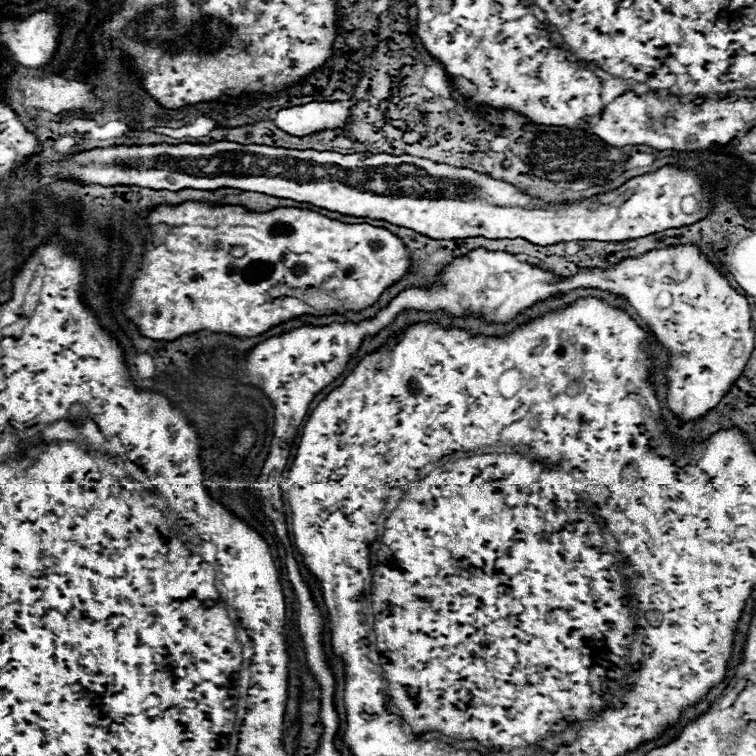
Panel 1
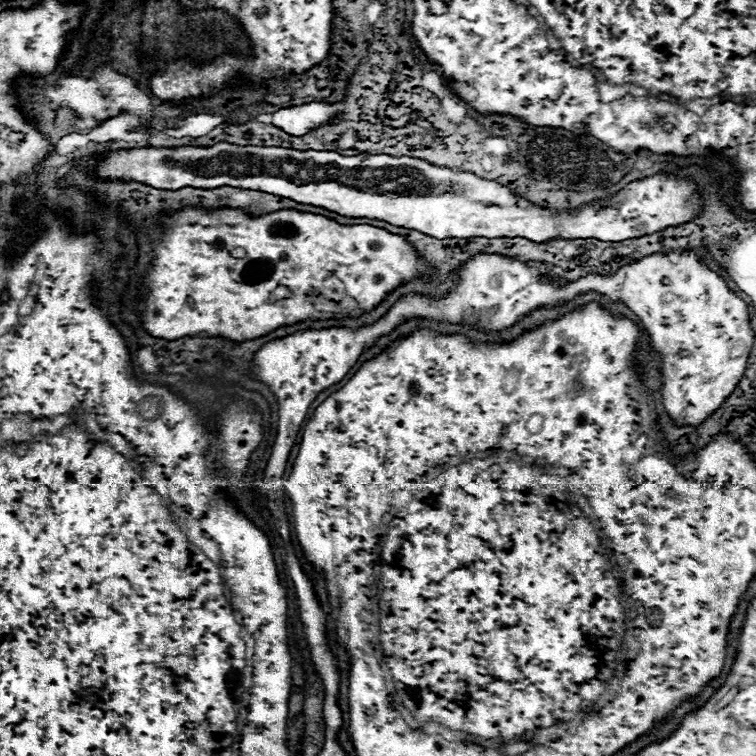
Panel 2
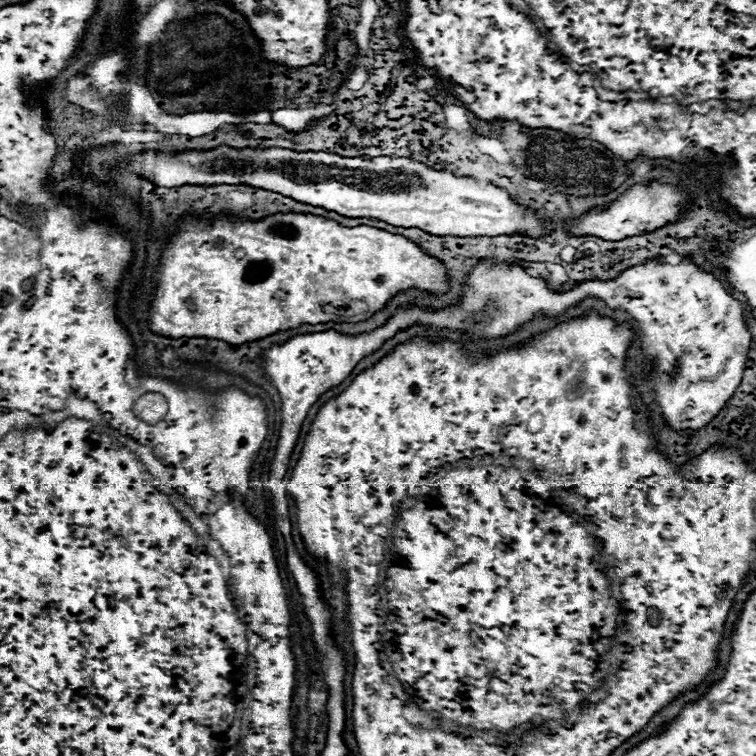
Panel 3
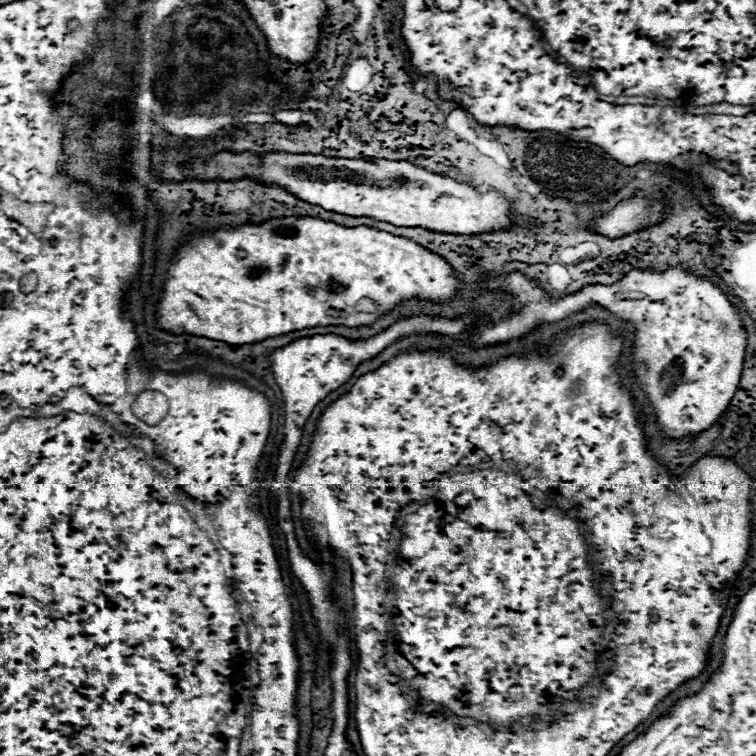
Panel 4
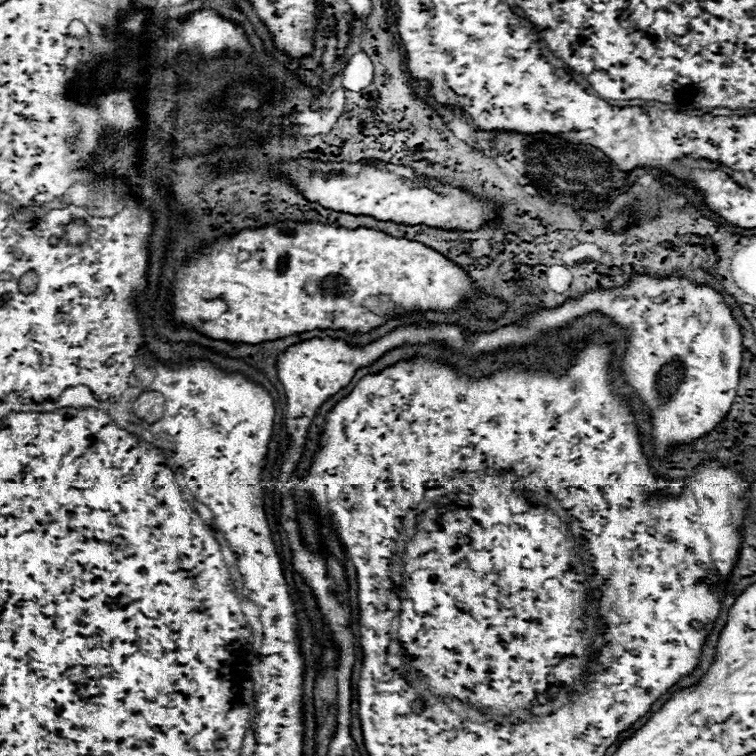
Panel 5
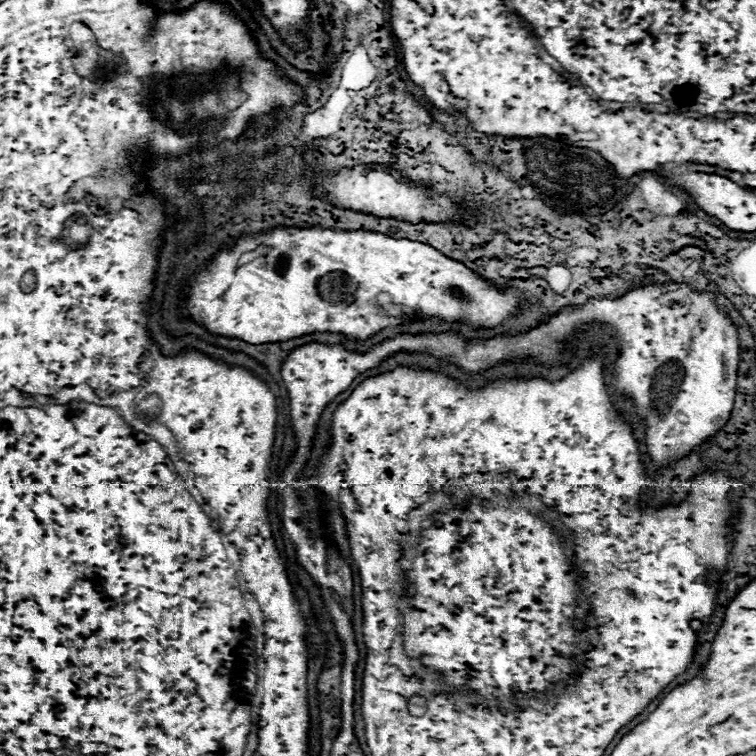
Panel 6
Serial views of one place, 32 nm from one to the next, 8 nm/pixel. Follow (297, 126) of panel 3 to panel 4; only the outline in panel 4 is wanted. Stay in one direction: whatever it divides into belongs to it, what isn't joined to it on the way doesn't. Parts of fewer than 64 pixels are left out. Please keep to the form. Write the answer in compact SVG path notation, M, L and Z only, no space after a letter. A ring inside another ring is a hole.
M280 110L274 114L274 118L284 124L284 126L290 126L290 128L296 128L302 124L302 116L304 116L304 110Z

